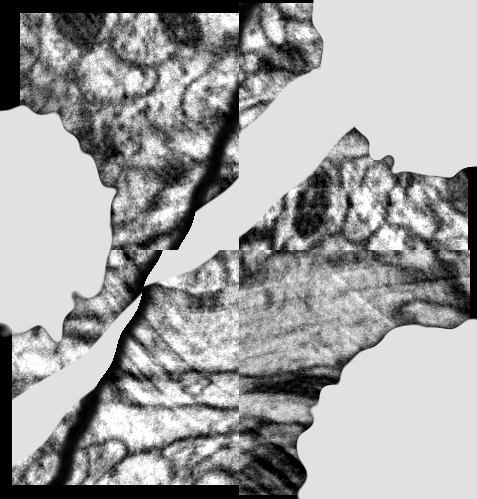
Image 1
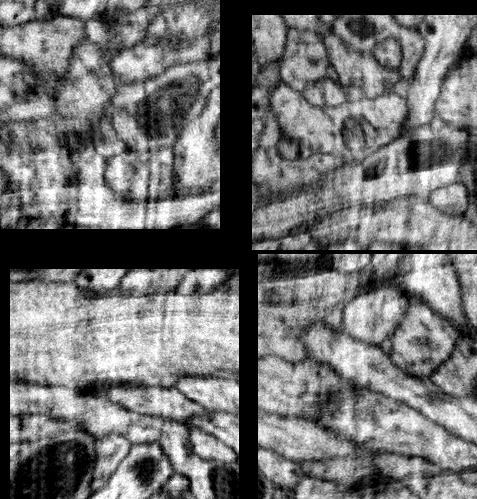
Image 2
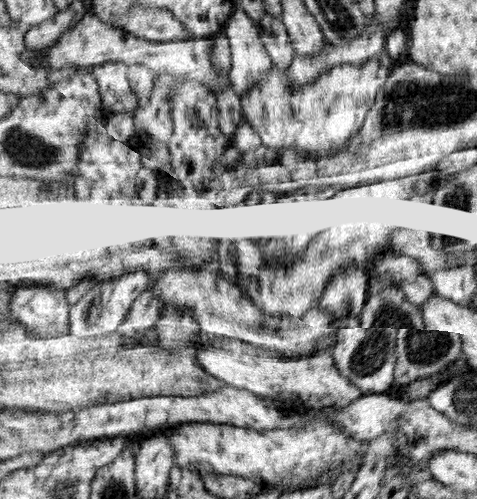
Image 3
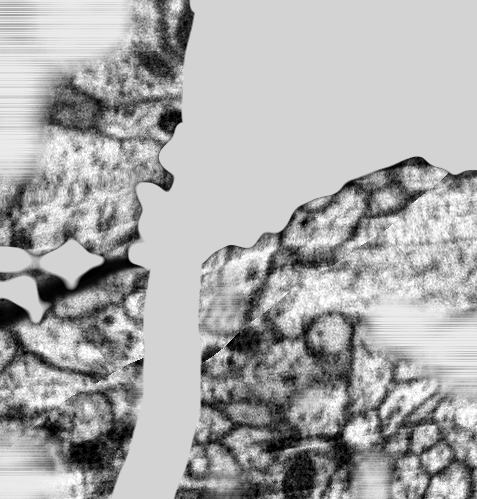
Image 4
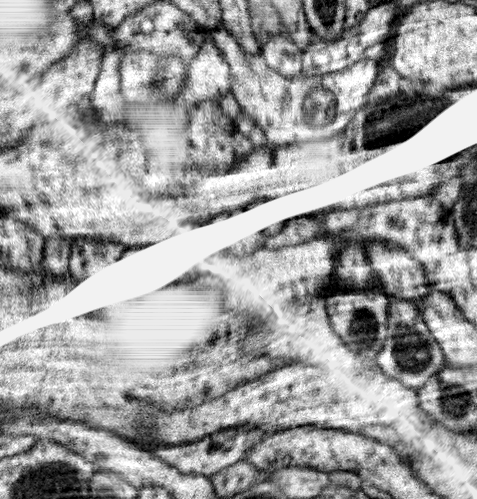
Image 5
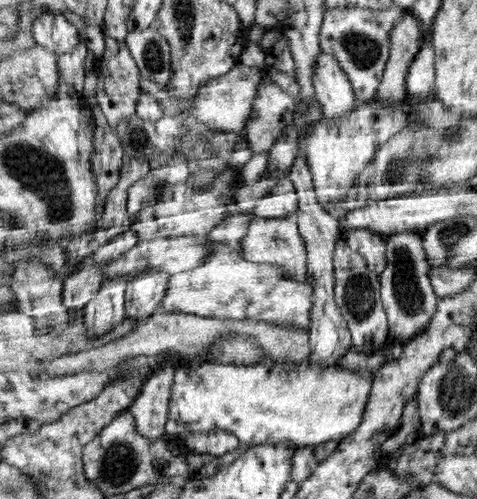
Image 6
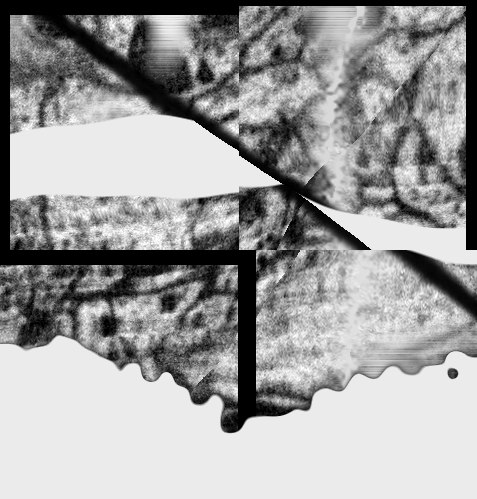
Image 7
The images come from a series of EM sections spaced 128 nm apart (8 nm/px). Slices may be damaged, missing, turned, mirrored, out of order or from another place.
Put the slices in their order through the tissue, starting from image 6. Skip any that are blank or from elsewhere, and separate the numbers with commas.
6, 3, 5, 2, 1, 7, 4

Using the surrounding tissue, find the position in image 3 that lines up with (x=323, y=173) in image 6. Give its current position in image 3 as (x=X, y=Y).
(x=303, y=165)

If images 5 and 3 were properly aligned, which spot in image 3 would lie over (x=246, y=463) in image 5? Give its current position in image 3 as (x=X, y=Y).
(x=239, y=475)

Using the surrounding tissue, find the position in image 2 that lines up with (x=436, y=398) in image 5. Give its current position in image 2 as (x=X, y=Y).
(x=449, y=381)

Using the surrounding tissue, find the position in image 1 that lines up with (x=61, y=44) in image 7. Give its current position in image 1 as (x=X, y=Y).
(x=82, y=52)

